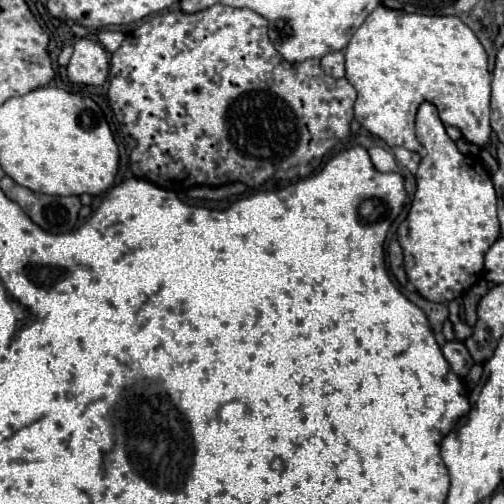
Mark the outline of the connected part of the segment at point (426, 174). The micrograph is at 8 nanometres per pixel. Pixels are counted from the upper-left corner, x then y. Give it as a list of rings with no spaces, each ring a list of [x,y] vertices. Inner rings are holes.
[[[424,102],[416,114],[416,136],[420,144],[426,148],[426,156],[422,158],[418,172],[416,172],[416,194],[412,200],[412,208],[408,218],[398,226],[398,242],[404,250],[404,268],[408,280],[416,286],[416,290],[430,302],[444,302],[454,300],[464,290],[468,290],[476,280],[482,276],[484,268],[484,254],[500,236],[500,222],[496,216],[496,192],[488,172],[466,158],[446,134],[446,126],[438,116],[434,104]]]

